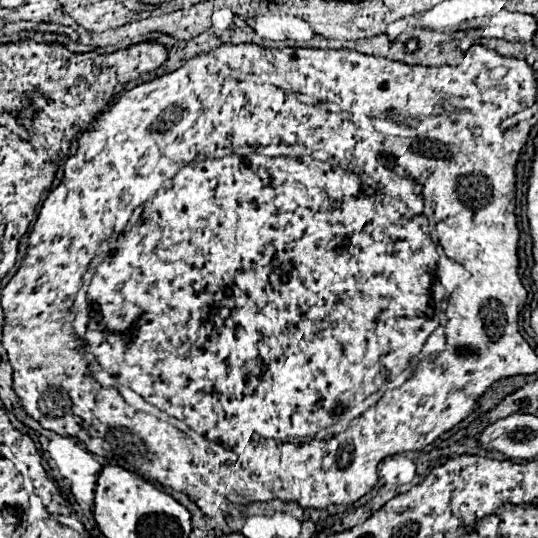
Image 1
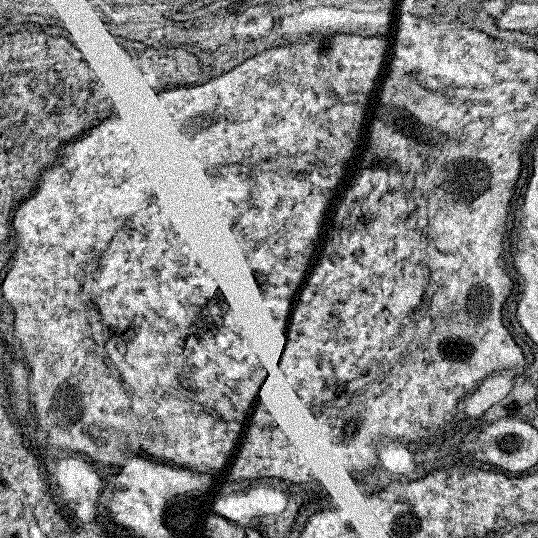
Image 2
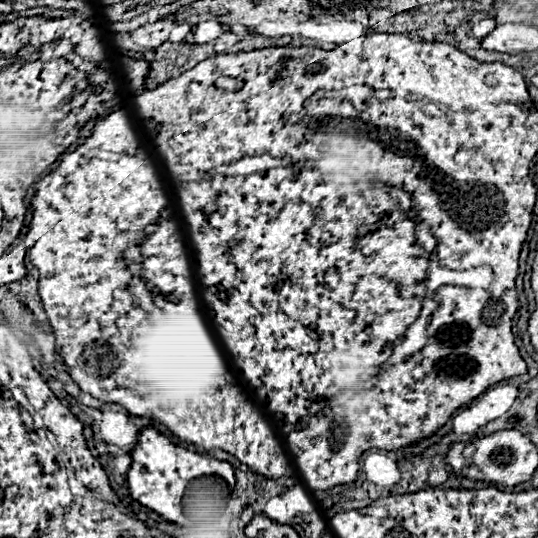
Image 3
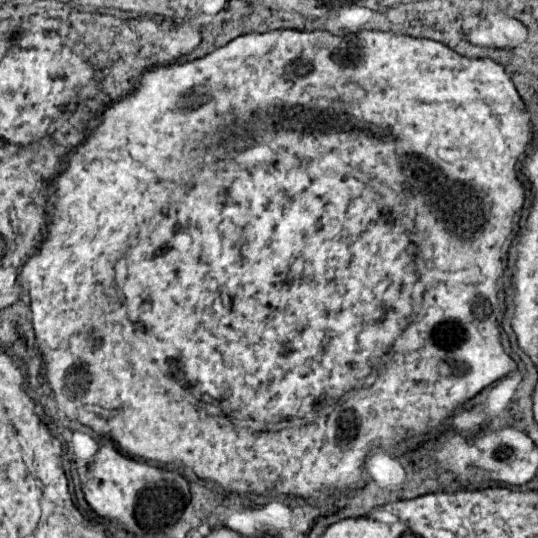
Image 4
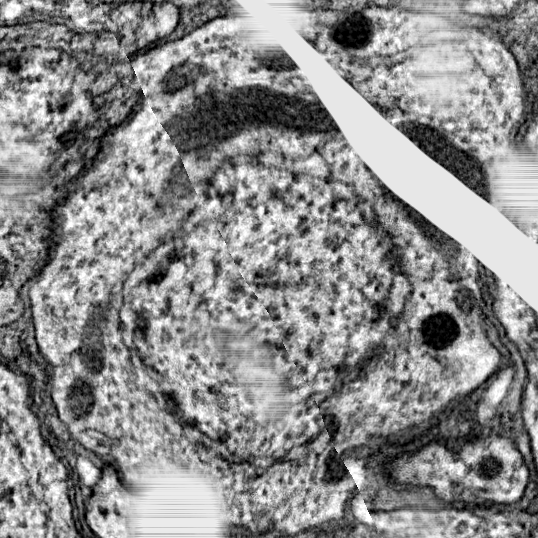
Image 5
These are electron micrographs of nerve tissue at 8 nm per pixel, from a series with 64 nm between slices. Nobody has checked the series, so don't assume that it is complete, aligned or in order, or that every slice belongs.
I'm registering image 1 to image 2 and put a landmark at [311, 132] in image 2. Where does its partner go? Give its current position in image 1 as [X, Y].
[275, 129]

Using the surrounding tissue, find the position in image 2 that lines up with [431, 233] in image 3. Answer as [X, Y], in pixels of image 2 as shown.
[420, 213]

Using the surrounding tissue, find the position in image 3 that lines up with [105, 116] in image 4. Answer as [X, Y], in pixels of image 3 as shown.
[113, 117]

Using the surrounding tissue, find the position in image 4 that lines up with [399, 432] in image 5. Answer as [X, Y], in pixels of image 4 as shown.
[417, 424]

